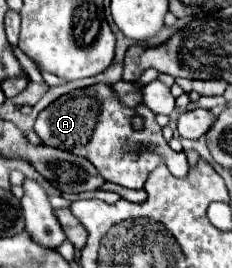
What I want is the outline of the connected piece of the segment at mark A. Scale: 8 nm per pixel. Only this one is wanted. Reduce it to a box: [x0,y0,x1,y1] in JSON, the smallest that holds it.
[34,84,188,188]

